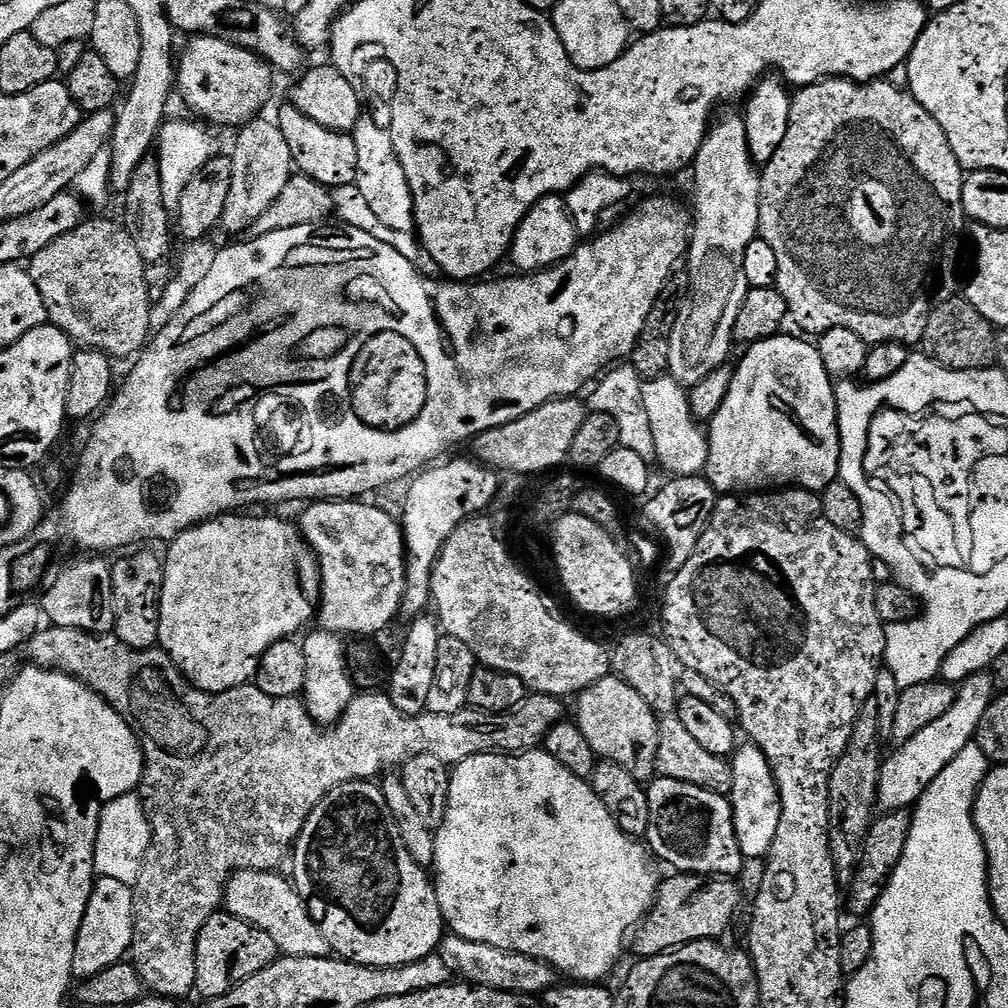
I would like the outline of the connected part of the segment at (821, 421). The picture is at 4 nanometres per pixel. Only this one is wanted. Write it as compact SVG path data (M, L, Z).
M777 334L759 340L757 344L747 345L744 357L740 360L740 365L735 365L730 390L726 394L726 402L714 414L714 418L707 425L706 435L708 438L708 462L706 465L706 478L716 487L717 493L736 494L741 490L780 490L785 486L794 488L804 488L807 492L817 494L823 493L826 486L837 483L839 477L839 418L836 417L836 390L833 377L828 375L826 366L822 366L819 347L815 343L807 344L799 335L784 336Z

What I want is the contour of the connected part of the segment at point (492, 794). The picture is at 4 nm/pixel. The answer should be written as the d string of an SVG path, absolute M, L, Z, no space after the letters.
M533 750L531 752L521 752L519 754L497 754L495 756L471 756L463 760L461 764L455 765L450 772L450 790L448 791L448 809L444 815L442 826L435 829L436 833L436 863L434 865L434 883L436 893L438 894L438 906L444 915L444 923L455 935L462 939L468 939L470 942L486 943L487 946L500 947L506 952L517 952L522 955L529 955L530 958L541 960L556 969L557 973L566 975L576 982L600 982L612 972L612 967L620 960L620 955L624 952L624 939L629 939L630 933L639 925L640 921L647 916L652 908L652 903L656 901L656 892L660 888L662 873L659 872L657 861L654 859L651 851L639 839L630 837L618 826L618 822L614 822L614 818L610 814L610 810L606 810L606 806L602 806L602 798L598 798L598 794L594 794L591 783L583 776L575 776L570 774L570 770L566 770L566 766L562 766L562 762L554 762L554 758L550 758L550 754L543 750Z

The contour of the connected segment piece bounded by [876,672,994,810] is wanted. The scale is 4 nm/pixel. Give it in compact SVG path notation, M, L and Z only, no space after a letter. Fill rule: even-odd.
M976 672L959 685L954 706L950 706L938 722L930 722L926 730L918 730L910 742L899 745L895 749L897 752L881 763L880 785L876 791L879 807L906 810L915 805L930 782L934 782L934 778L938 778L938 774L942 774L942 770L946 770L946 766L950 766L950 762L954 762L954 758L975 741L978 722L982 722L982 714L986 714L986 706L990 706L993 698L994 685L988 672Z

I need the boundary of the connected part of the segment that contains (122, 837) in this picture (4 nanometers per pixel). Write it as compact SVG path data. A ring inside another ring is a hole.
M129 794L104 805L100 810L100 825L92 867L97 877L114 878L135 886L144 865L144 855L152 845L152 824L146 818L139 795Z

